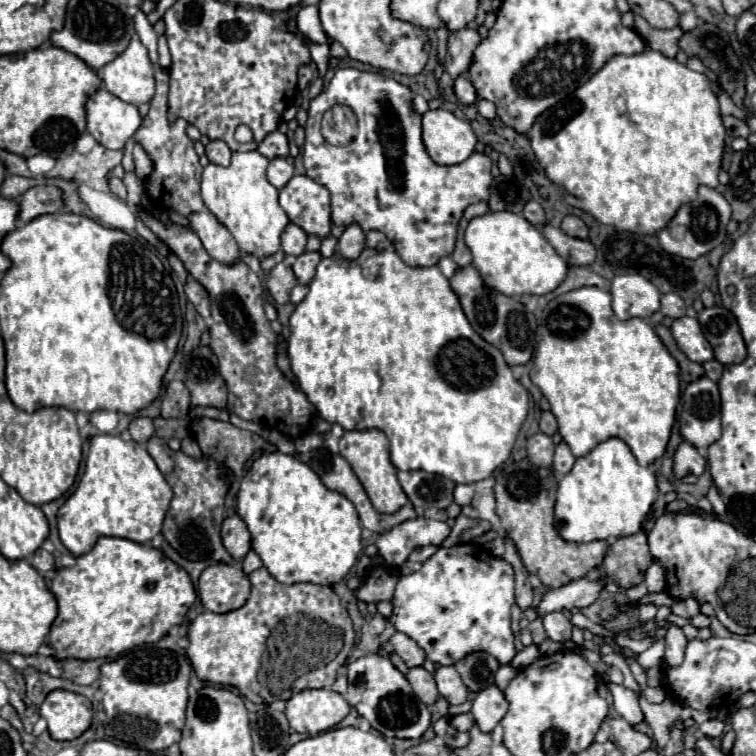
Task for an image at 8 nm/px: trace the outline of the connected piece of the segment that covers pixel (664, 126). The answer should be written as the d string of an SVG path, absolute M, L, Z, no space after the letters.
M645 50L641 54L633 54L633 56L613 56L611 60L605 62L605 66L593 74L583 86L579 86L575 90L575 94L559 104L555 104L553 108L549 108L547 112L543 112L535 124L529 130L529 138L531 138L531 146L533 152L539 160L539 164L545 168L545 174L551 182L559 184L565 194L565 201L572 207L589 212L593 218L597 218L603 224L611 224L619 230L625 232L635 232L635 234L657 234L661 228L667 226L667 222L675 216L675 212L679 210L679 206L695 200L697 196L697 188L701 184L707 184L709 188L717 188L719 180L719 168L721 168L721 156L723 156L723 140L725 140L725 126L721 122L721 114L719 114L719 102L715 92L711 90L709 80L699 74L689 70L685 64L679 64L673 58L663 56L661 52L655 50Z

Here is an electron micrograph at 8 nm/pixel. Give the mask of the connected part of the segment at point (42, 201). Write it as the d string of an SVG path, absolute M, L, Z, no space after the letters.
M33 186L29 188L19 202L19 220L29 222L41 214L59 212L63 208L61 190L55 186Z

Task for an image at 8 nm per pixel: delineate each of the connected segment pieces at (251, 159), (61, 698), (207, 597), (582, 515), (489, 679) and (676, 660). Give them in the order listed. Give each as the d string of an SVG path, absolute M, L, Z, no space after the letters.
M233 152L229 166L207 164L201 180L201 196L209 212L233 234L239 248L259 260L281 248L279 236L289 224L287 214L279 206L279 190L267 182L265 170L269 160L253 152Z
M55 690L41 704L41 718L45 718L53 740L75 740L89 728L93 712L83 696Z
M213 564L199 576L199 598L205 610L225 614L241 608L249 596L249 578L241 568L229 564Z
M619 438L597 444L587 456L577 458L569 474L559 480L555 502L555 528L567 542L593 542L631 536L641 530L651 504L659 498L657 478L637 464L629 446Z
M475 652L459 660L455 668L471 692L481 692L483 688L489 688L493 684L499 662L485 652Z
M669 626L665 634L665 666L679 666L685 656L685 634L677 626Z

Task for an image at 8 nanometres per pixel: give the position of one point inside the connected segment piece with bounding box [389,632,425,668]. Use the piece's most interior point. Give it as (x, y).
(412, 655)

